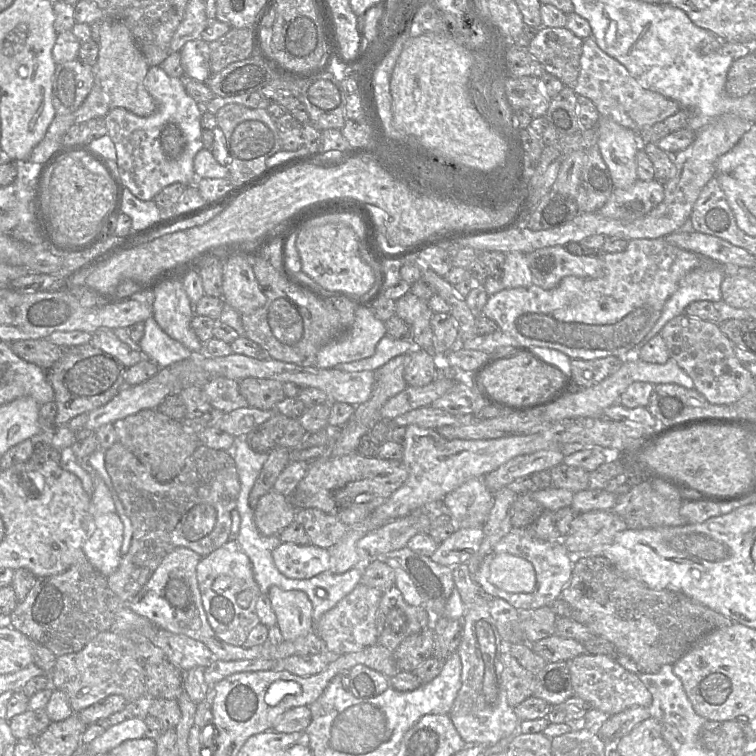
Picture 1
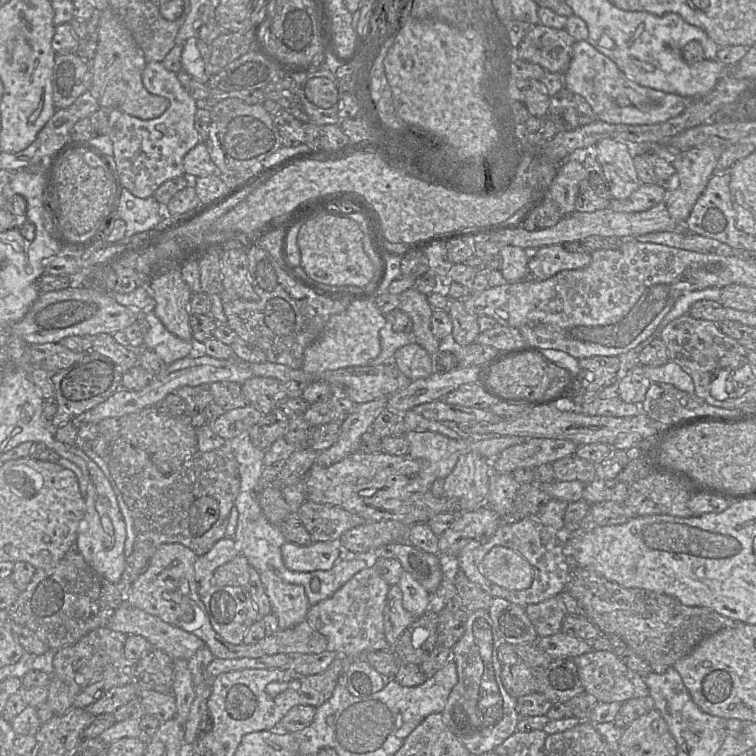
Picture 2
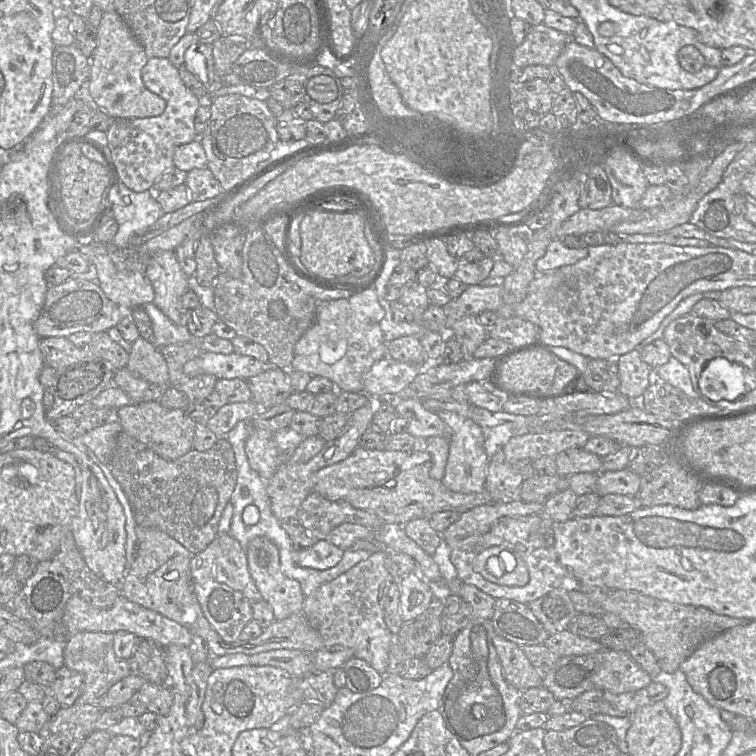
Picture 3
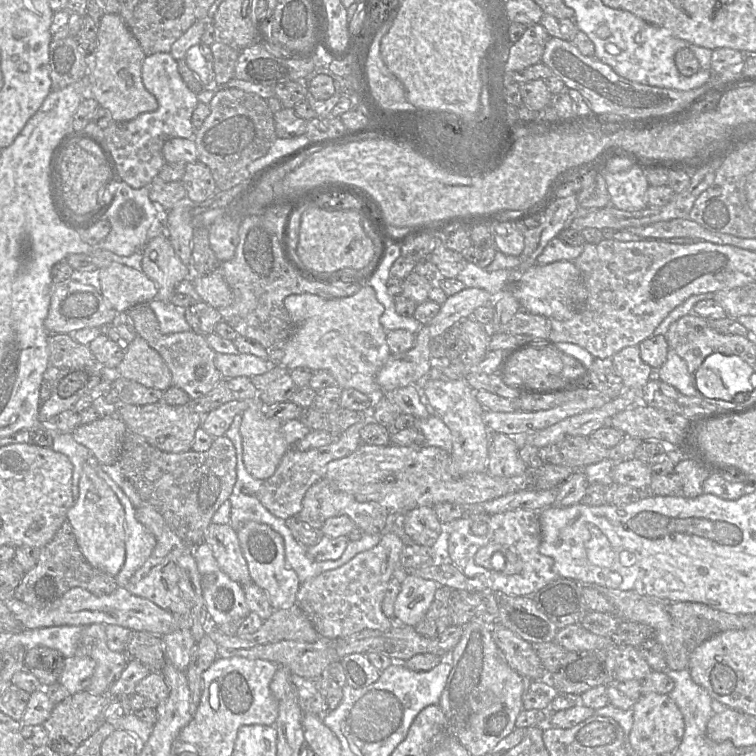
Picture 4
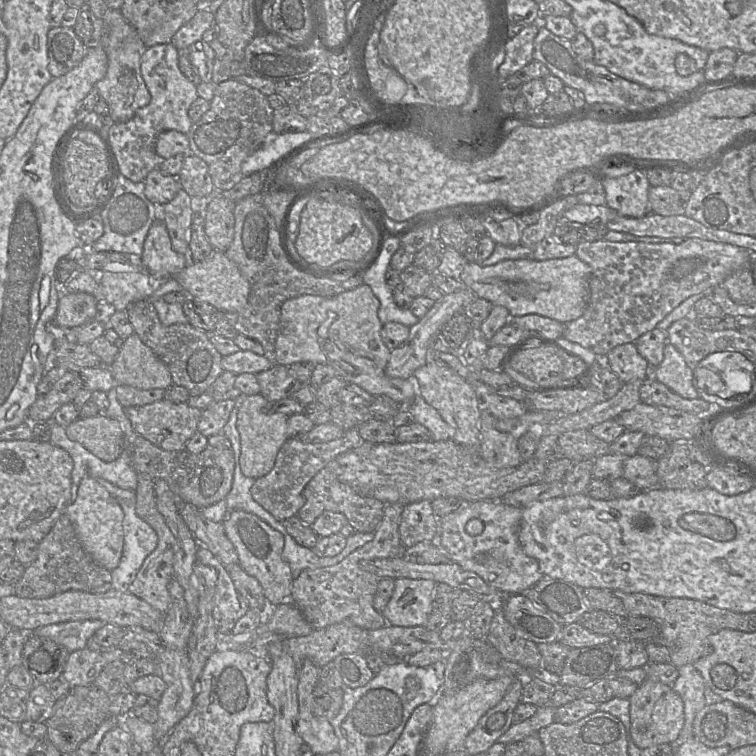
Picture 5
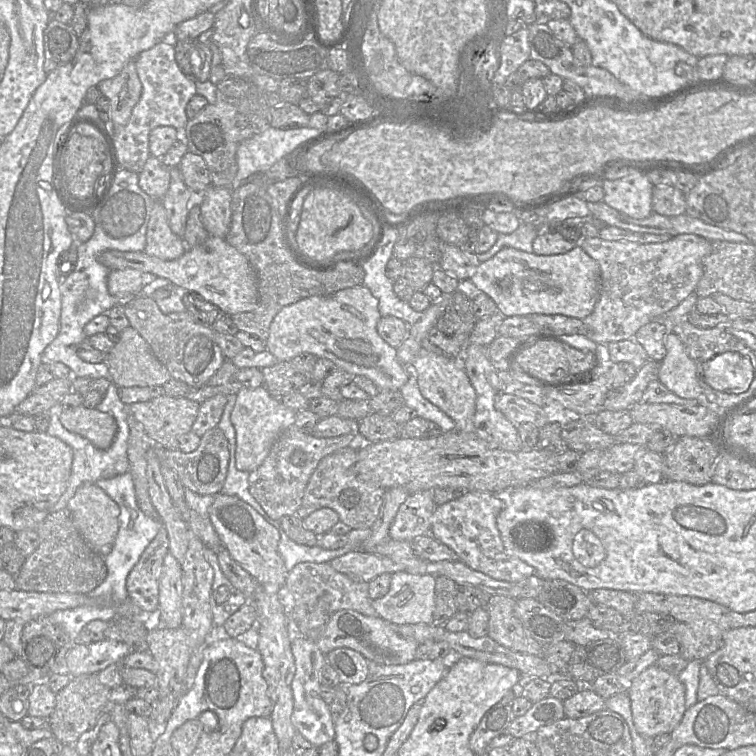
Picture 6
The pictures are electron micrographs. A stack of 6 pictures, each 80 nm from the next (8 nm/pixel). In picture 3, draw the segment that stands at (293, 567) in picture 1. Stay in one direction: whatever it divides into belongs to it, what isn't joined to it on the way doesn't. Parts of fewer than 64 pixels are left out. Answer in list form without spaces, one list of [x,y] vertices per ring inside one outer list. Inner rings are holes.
[[[318,540],[310,548],[296,548],[293,561],[300,567],[326,570],[337,565],[343,555],[343,549],[328,540]]]

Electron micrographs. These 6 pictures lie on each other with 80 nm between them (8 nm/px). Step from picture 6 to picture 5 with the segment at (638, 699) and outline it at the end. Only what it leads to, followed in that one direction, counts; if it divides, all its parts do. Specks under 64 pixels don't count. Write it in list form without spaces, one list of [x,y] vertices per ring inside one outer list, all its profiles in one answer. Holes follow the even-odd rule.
[[[646,679],[629,697],[631,737],[641,750],[676,743],[684,726],[684,704],[672,686]]]

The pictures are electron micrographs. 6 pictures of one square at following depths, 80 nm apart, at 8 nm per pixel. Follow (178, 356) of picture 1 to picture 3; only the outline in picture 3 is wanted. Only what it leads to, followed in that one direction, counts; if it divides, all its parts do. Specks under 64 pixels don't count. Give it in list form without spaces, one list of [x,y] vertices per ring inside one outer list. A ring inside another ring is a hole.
[[[153,302],[145,305],[144,309],[153,324],[155,347],[194,340],[186,325],[174,324]]]

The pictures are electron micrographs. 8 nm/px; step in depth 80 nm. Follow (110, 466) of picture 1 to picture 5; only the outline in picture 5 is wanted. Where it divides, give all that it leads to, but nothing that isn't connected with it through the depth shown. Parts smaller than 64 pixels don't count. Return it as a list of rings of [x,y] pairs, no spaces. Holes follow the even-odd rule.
[[[134,434],[131,464],[136,474],[147,474],[152,480],[163,479],[174,496],[198,509],[225,499],[231,490],[235,469],[231,442],[223,434],[208,437],[206,448],[198,454],[187,450],[165,451]]]

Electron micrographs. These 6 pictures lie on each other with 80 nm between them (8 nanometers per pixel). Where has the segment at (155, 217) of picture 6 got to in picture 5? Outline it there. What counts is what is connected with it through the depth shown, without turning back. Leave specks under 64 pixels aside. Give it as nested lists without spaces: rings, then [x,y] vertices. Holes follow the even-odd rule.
[[[155,204],[157,219],[152,223],[140,257],[140,265],[154,278],[164,280],[178,274],[190,260],[189,255],[176,252],[164,223],[164,205]]]

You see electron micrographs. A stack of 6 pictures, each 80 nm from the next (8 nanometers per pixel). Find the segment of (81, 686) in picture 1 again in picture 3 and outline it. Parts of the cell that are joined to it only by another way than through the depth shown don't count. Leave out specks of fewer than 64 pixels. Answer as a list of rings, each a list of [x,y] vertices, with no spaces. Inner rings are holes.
[[[84,631],[68,637],[64,649],[64,665],[80,673],[84,678],[82,693],[78,701],[98,705],[114,684],[132,673],[129,661],[116,656],[113,650],[113,640],[114,633],[105,631]]]

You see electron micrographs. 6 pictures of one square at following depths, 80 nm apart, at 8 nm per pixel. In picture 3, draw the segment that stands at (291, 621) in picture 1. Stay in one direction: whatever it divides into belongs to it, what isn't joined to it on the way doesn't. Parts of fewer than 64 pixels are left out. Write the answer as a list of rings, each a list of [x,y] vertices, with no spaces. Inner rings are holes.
[[[256,537],[245,546],[245,552],[249,573],[262,599],[270,605],[275,620],[283,620],[293,614],[302,613],[305,596],[302,592],[300,583],[286,577],[282,573],[277,546],[267,538]]]

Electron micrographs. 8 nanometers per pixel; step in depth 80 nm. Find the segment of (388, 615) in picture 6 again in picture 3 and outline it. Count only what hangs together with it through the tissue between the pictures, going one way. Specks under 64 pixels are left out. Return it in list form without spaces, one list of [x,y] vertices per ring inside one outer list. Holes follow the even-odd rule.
[[[413,571],[399,580],[400,615],[404,622],[422,614],[435,596],[435,588],[424,580],[418,571]]]

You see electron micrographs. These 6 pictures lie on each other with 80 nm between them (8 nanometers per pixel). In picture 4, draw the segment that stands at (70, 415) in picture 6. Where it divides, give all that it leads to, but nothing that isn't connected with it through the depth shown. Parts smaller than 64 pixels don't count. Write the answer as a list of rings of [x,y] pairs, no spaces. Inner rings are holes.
[[[105,416],[89,424],[78,425],[71,435],[77,443],[88,448],[101,464],[112,465],[120,457],[126,431],[126,425],[118,416]]]

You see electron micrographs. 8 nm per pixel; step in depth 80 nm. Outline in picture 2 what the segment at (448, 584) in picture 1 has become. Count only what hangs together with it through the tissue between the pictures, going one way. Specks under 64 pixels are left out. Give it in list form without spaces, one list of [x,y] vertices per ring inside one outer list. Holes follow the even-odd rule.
[[[409,542],[381,546],[372,553],[375,557],[395,558],[427,592],[432,594],[442,581],[442,570],[437,555],[416,548]]]

